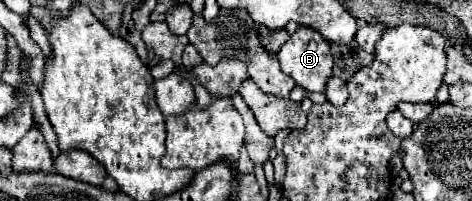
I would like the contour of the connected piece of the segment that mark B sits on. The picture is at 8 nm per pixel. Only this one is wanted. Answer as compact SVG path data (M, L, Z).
M298 28L294 36L276 54L280 68L296 86L308 92L326 92L326 82L332 76L330 44L312 28Z

